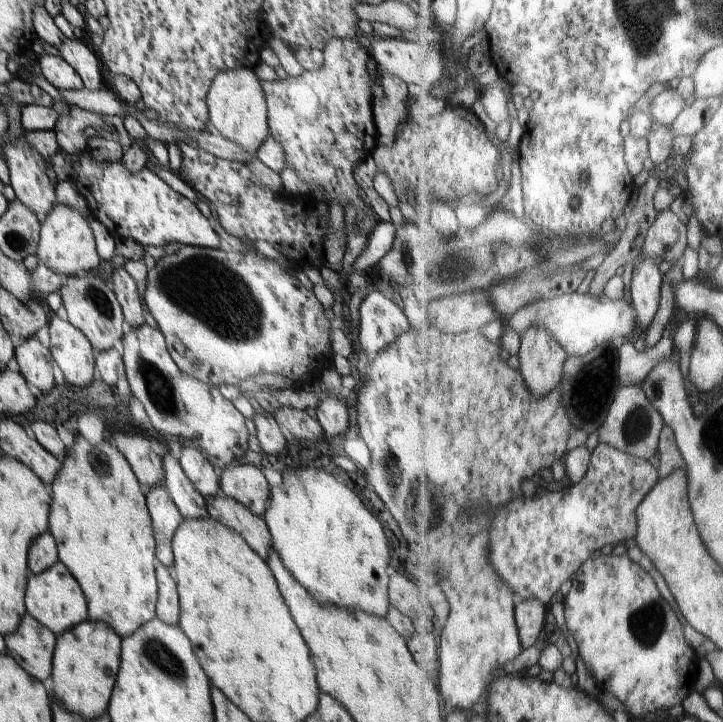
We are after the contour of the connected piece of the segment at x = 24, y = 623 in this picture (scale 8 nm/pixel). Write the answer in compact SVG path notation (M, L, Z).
M25 613L18 630L6 634L7 654L12 656L28 674L48 684L51 678L57 636L40 624L34 616Z

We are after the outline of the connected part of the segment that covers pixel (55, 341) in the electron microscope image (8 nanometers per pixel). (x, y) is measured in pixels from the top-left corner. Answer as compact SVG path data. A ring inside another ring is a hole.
M54 316L48 323L50 350L56 364L62 369L65 380L72 386L88 386L95 383L96 352L81 330Z

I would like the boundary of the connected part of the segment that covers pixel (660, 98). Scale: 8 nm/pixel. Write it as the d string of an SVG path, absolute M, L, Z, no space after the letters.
M667 87L651 102L651 115L658 124L671 127L688 108L688 100L677 89Z

